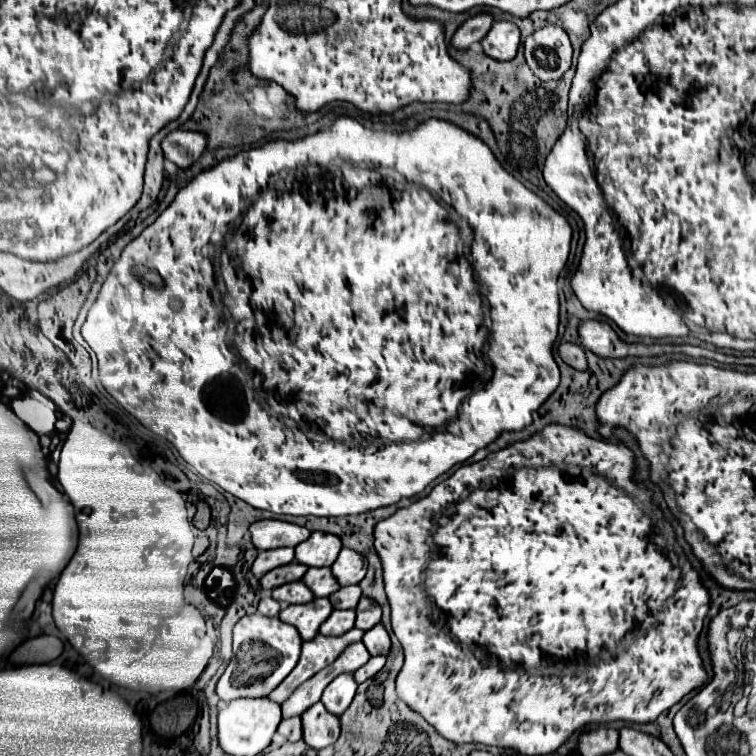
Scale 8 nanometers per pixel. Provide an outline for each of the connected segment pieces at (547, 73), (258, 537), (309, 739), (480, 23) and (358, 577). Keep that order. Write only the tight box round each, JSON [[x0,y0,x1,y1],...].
[[524,27,572,81],[250,521,310,551],[302,703,340,749],[452,13,494,49],[332,547,366,587]]

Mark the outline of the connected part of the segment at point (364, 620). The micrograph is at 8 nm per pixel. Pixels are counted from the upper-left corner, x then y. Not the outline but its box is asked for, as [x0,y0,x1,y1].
[356,597,380,631]

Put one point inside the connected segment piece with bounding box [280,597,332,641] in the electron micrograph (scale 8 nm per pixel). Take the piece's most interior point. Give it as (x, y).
(307, 618)

